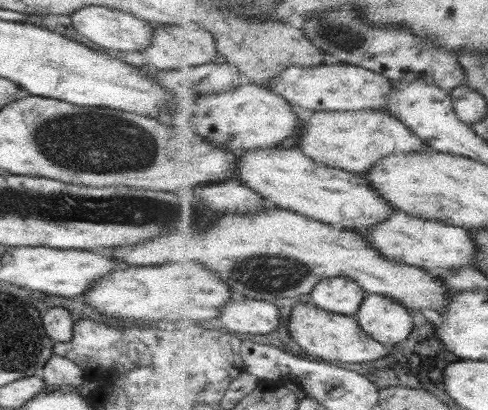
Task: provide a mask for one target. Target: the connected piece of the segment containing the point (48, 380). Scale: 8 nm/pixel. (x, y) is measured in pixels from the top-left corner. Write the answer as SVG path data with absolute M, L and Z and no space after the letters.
M51 355L44 364L42 376L45 384L51 384L53 388L63 386L77 386L85 379L83 371L67 358Z

